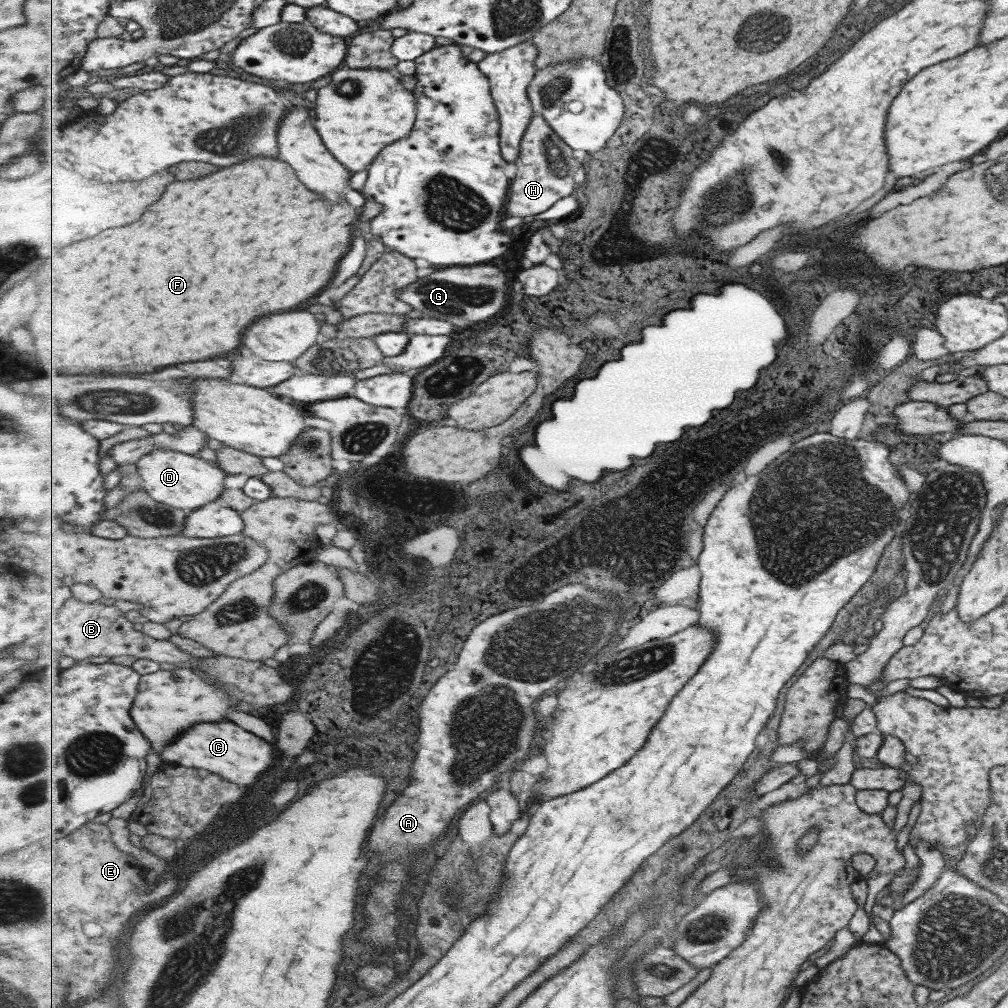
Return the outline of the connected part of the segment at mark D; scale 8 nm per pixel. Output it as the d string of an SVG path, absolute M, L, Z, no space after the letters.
M155 449L136 462L137 474L141 477L143 488L159 502L180 508L188 514L209 503L219 500L227 489L229 474L217 462L181 452L180 450Z

